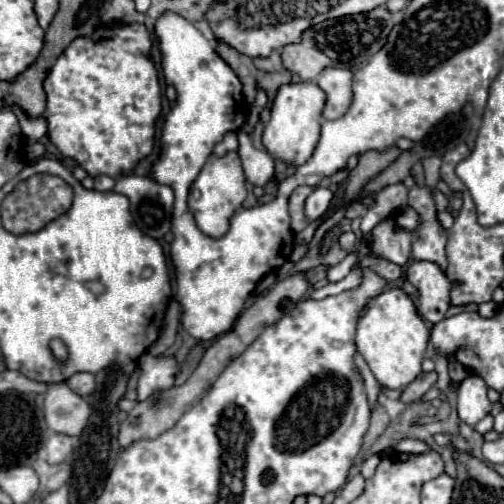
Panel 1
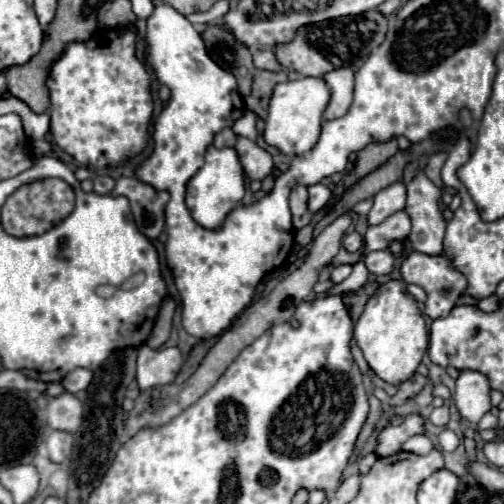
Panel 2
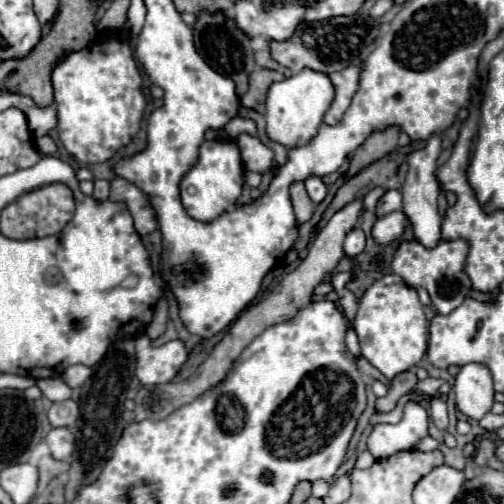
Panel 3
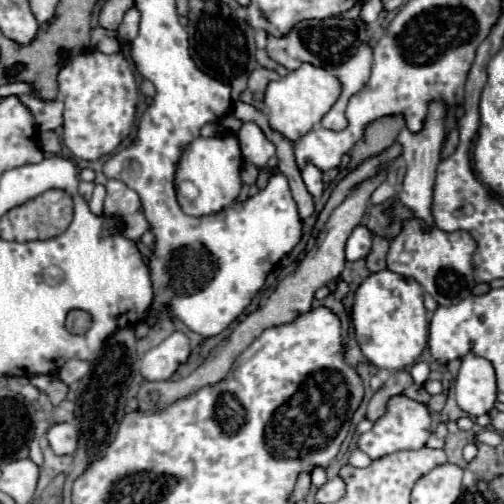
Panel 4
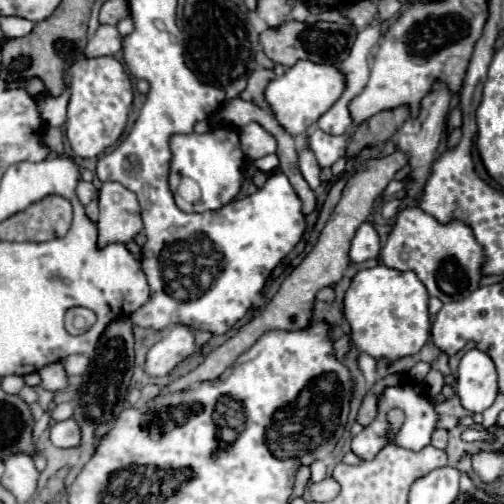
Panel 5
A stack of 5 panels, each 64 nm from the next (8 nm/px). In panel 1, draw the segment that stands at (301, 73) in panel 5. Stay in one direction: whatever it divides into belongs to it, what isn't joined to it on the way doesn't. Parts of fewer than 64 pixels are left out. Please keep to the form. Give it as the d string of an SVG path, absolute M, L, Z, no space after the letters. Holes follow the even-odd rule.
M300 82L280 86L272 104L270 122L266 124L262 136L262 144L270 152L270 156L282 160L288 166L302 166L312 156L316 140L320 138L322 108L324 108L324 92L316 84Z

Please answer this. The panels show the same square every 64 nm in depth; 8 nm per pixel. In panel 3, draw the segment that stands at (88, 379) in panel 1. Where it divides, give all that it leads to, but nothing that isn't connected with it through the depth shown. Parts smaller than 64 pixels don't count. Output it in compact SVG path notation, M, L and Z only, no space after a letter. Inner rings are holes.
M76 364L76 366L72 366L72 368L66 368L66 370L64 370L62 380L64 380L70 388L80 388L80 386L88 380L88 376L90 376L90 374L92 374L92 370L90 370L88 366Z

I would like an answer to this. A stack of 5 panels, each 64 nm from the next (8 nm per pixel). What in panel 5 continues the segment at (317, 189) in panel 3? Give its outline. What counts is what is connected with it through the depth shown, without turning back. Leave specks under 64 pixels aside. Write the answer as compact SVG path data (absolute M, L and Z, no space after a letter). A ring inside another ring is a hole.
M306 148L300 152L300 172L312 190L320 186L320 166L316 164L316 158L312 156L312 152Z

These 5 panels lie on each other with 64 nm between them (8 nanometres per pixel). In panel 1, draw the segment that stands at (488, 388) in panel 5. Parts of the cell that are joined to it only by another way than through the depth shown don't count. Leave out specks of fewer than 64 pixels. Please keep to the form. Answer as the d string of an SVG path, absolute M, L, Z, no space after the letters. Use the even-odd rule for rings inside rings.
M472 374L458 384L458 416L468 426L474 426L490 414L492 402L486 396L488 386L480 376Z

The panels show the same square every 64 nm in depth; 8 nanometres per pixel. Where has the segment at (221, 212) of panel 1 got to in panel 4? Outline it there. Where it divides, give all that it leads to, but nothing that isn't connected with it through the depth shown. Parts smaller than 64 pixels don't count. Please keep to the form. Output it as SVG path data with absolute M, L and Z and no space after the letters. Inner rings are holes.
M222 134L216 138L196 138L186 150L180 160L178 172L176 172L176 186L190 182L198 188L196 198L188 198L182 192L178 194L178 202L182 210L190 216L210 216L226 206L230 206L242 188L241 172L243 167L243 157L240 156L240 146L234 134Z

